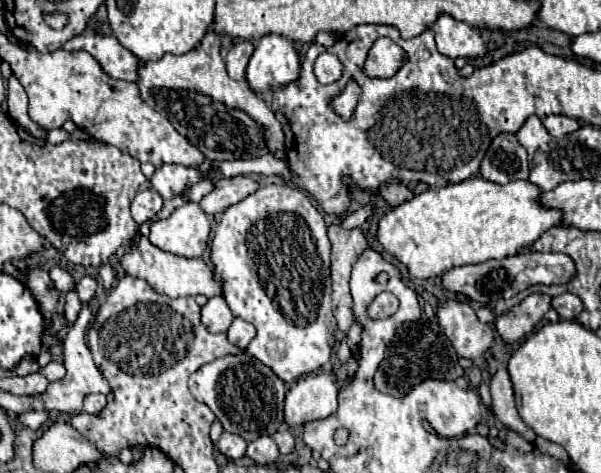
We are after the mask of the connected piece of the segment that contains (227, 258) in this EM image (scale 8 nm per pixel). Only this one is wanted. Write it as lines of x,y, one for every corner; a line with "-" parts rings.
265,185
255,193
231,205
215,229
211,241
211,261
215,275
225,281
223,297
233,315
249,321
257,329
257,337
245,349
251,357
273,369
285,381
309,375
329,363
335,345
335,319
331,311
331,273
329,273
331,243
323,215
313,207
309,195
289,185

